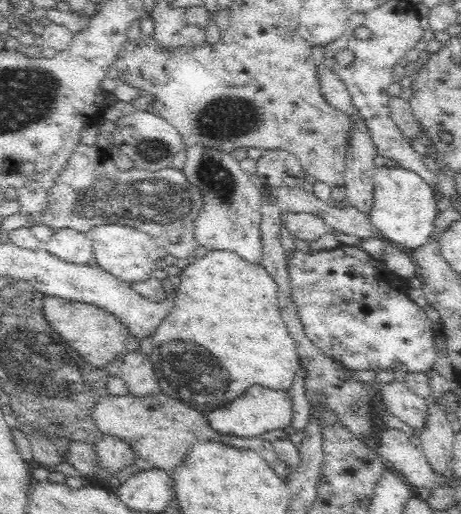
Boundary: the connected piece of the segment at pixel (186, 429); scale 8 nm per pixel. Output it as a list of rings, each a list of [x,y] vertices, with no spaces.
[[[164,393],[149,396],[149,398],[138,398],[131,395],[107,396],[93,406],[93,410],[89,412],[89,421],[102,435],[119,437],[121,441],[127,442],[127,446],[133,449],[135,458],[141,458],[141,460],[153,464],[153,468],[169,473],[183,462],[186,450],[189,450],[193,444],[217,441],[235,448],[254,450],[285,480],[290,474],[290,469],[274,451],[272,443],[265,441],[261,436],[243,438],[217,433],[207,425],[207,419],[203,417],[202,413],[182,402],[171,399],[171,396],[166,396]]]

